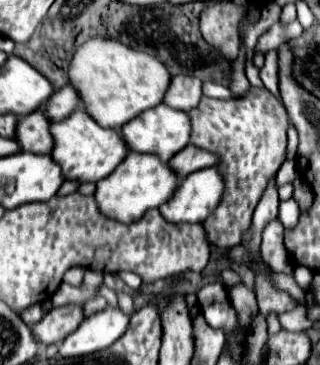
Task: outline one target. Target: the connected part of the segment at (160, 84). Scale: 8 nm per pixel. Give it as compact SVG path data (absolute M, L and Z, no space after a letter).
M92 38L84 42L72 56L68 66L68 80L76 86L84 110L88 110L88 114L92 114L100 126L118 130L136 118L136 114L162 102L170 84L170 72L160 60L146 52L132 50L116 40Z

